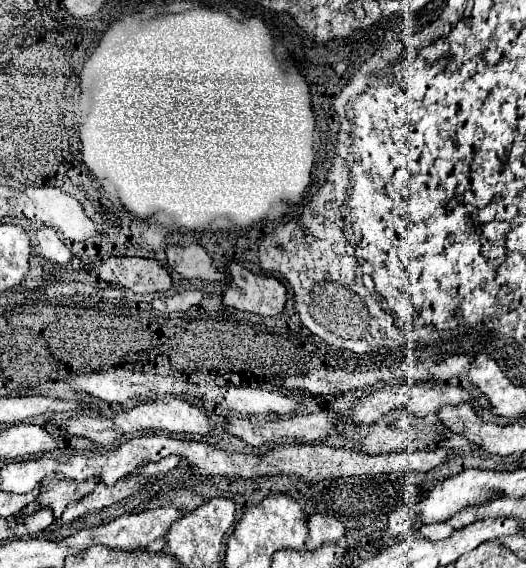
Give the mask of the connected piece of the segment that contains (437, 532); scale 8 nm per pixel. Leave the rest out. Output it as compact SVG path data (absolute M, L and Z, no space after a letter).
M437 522L437 524L422 525L419 532L429 540L441 540L441 538L447 538L453 532L453 528L447 522Z

